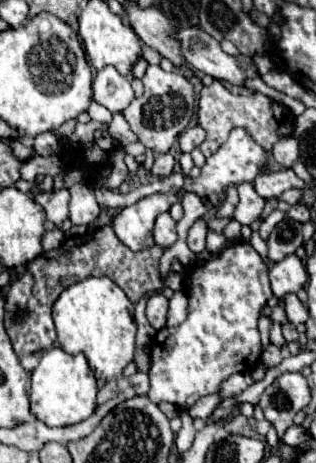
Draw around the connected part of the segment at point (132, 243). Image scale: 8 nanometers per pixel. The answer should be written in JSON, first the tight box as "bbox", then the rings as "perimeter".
{"bbox":[113,193,181,251],"perimeter":[[[155,193],[149,197],[143,197],[131,207],[125,207],[115,219],[113,229],[115,235],[123,245],[127,245],[131,251],[141,251],[147,247],[153,247],[153,223],[159,213],[169,211],[169,207],[181,201],[181,193]]]}

